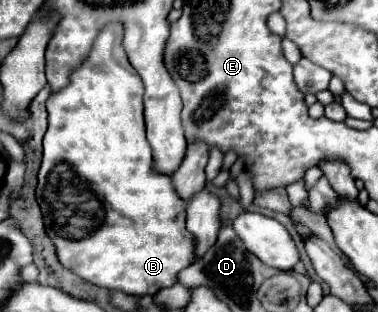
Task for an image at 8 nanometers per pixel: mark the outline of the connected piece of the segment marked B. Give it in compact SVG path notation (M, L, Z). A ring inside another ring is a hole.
M110 22L104 24L100 28L100 34L96 36L92 50L88 52L88 56L84 58L84 62L80 66L76 66L76 70L68 76L68 86L64 86L58 92L52 92L46 108L48 108L48 132L44 136L44 156L42 156L42 166L38 172L38 188L36 188L36 200L42 208L44 214L44 228L48 238L52 240L54 248L56 248L56 256L60 260L60 264L68 270L72 270L74 274L78 274L80 278L84 278L86 282L92 282L96 286L108 288L108 290L120 290L132 296L146 296L146 294L156 294L160 288L172 286L176 284L176 274L190 266L194 262L194 238L192 234L186 230L184 220L186 220L186 204L178 198L174 186L172 186L172 178L168 176L160 176L154 172L152 166L152 154L150 154L150 146L146 140L146 132L144 132L144 116L142 116L142 94L144 94L144 86L140 76L136 74L136 70L132 68L132 64L126 58L126 52L122 48L122 38L124 38L124 28L118 22ZM58 164L68 164L70 170L78 176L50 176L52 170Z

